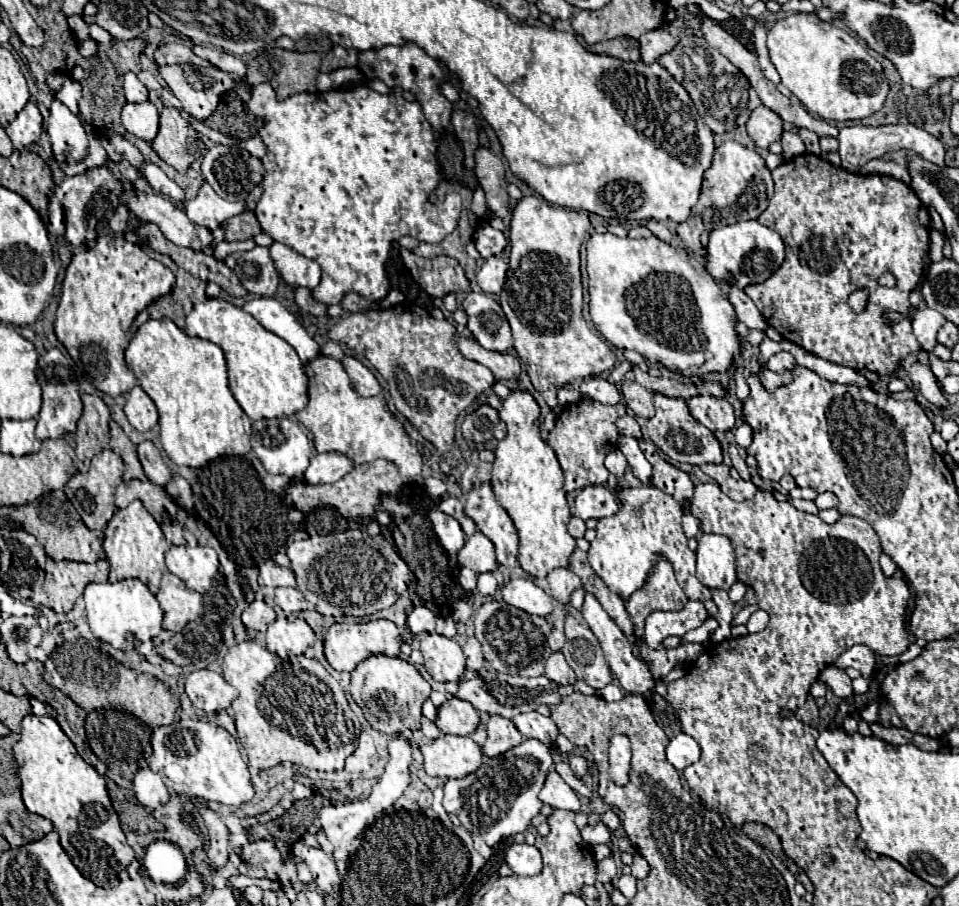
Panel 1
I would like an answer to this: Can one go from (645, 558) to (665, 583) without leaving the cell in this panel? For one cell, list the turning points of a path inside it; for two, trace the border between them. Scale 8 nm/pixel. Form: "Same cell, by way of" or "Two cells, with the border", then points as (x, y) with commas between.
Two cells, with the border (628, 600), (642, 586), (645, 586), (646, 580), (655, 570), (657, 561), (664, 557), (672, 565), (676, 580), (689, 601)

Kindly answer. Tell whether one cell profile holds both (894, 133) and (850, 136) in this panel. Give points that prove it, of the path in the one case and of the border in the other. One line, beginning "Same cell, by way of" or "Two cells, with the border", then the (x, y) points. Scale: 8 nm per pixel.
Same cell, by way of (873, 132)

